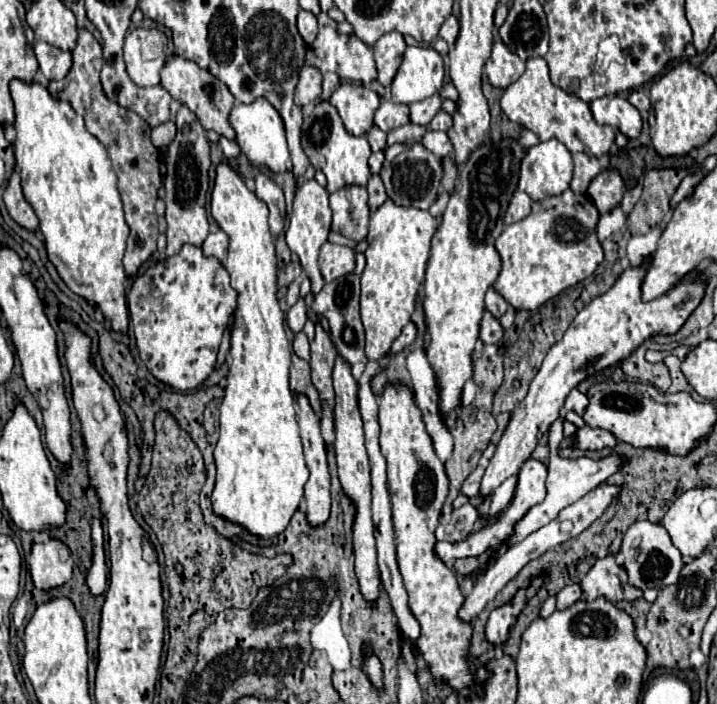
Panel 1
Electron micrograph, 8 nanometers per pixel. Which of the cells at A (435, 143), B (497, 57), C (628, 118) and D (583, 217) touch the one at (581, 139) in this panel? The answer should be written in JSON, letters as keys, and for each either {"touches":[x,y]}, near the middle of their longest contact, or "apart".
{"A":"apart","B":{"touches":[518,77]},"C":{"touches":[599,122]},"D":"apart"}

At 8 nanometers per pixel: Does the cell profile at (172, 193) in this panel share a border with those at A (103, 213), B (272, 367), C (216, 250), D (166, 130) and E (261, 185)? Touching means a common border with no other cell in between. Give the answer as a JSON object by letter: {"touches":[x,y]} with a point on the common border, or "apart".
{"A":"apart","B":{"touches":[207,206]},"C":{"touches":[205,238]},"D":{"touches":[175,131]},"E":"apart"}

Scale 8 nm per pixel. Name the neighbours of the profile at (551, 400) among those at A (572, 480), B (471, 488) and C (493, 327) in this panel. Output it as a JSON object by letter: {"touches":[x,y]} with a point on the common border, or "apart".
{"A":{"touches":[552,423]},"B":{"touches":[480,480]},"C":"apart"}

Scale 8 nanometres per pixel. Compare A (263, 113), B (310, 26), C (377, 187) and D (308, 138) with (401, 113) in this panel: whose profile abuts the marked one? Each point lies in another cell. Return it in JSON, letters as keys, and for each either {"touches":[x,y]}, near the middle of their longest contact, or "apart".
{"A":"apart","B":"apart","C":"apart","D":"apart"}

